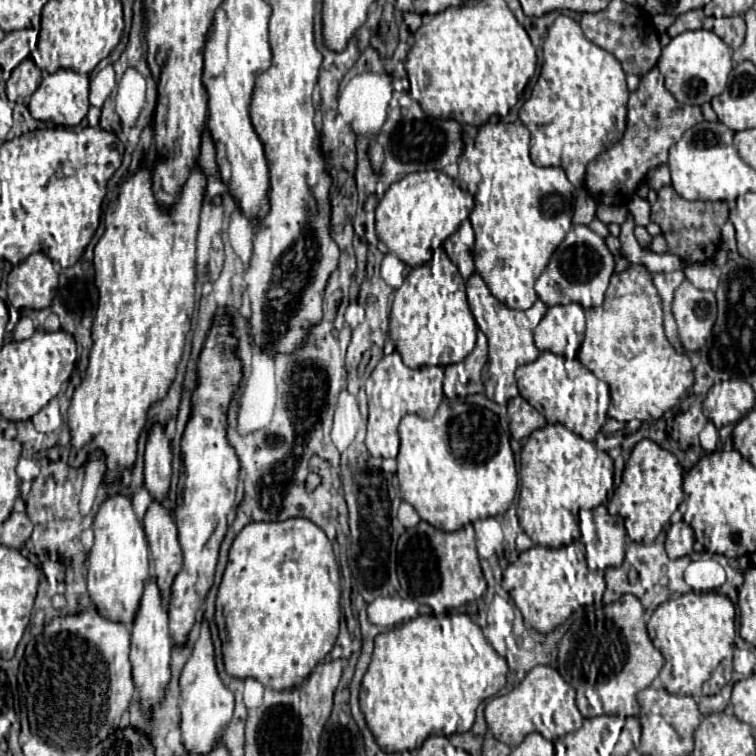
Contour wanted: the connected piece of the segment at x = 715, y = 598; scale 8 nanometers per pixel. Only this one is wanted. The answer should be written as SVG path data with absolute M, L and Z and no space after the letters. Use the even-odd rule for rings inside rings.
M685 593L661 603L647 623L653 645L663 653L665 665L659 673L663 687L673 695L717 695L733 673L735 651L735 607L727 595Z

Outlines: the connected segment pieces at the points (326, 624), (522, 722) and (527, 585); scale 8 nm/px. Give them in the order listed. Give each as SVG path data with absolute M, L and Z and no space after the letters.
M293 517L241 529L229 549L215 613L229 675L253 677L277 691L301 685L333 649L339 617L339 565L321 527L305 517Z
M551 665L533 667L513 691L491 699L485 707L485 719L495 739L509 747L517 747L531 731L541 733L549 741L555 741L579 729L583 723L583 715L575 705L575 689Z
M575 541L557 549L535 545L523 551L503 571L502 587L523 613L523 619L535 631L551 633L557 625L565 623L575 609L594 604L601 606L606 583L603 572L589 570L585 547Z

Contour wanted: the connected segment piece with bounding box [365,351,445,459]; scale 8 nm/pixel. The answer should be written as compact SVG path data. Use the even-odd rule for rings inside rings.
M393 351L385 355L371 377L367 379L367 397L369 397L369 421L367 421L367 449L373 457L397 457L399 451L399 421L405 413L415 413L423 419L431 419L435 415L443 394L443 380L445 368L443 366L425 366L409 369L403 365L401 355Z

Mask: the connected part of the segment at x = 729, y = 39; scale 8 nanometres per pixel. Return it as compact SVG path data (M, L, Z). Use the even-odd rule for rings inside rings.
M707 17L703 23L703 29L709 29L715 35L719 35L731 49L737 49L745 41L743 17L723 17L723 19Z

